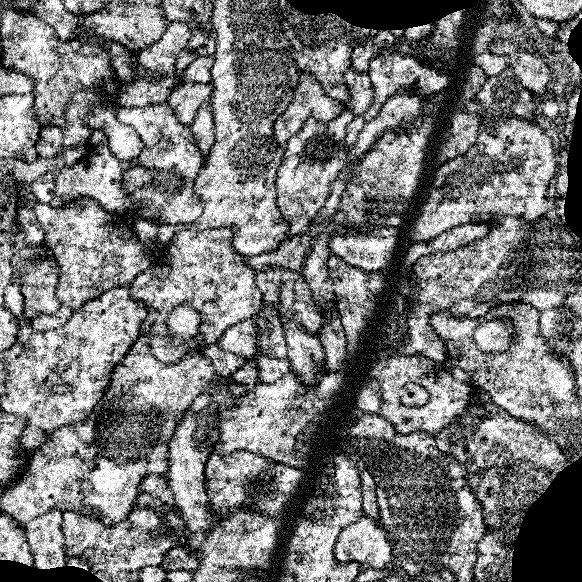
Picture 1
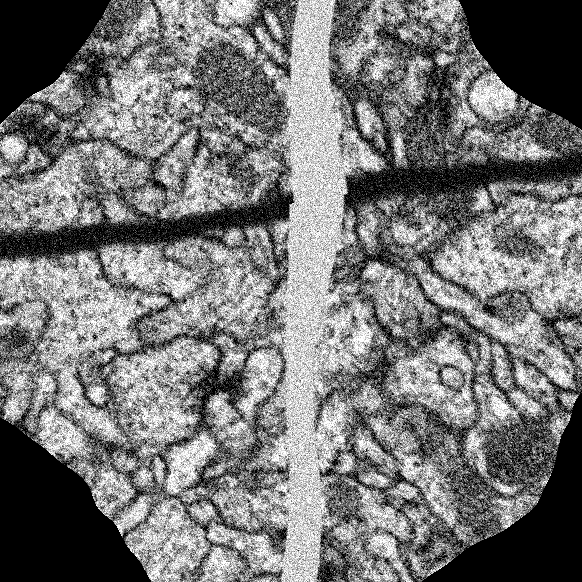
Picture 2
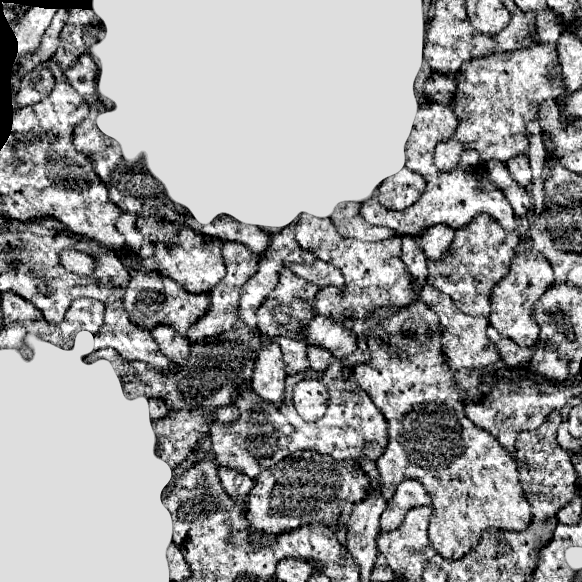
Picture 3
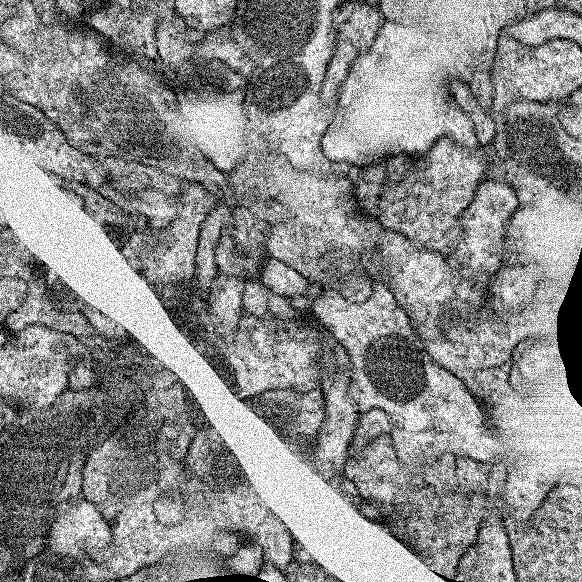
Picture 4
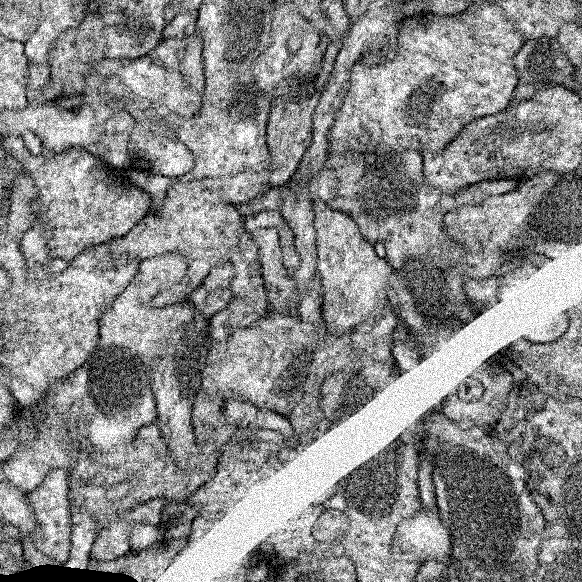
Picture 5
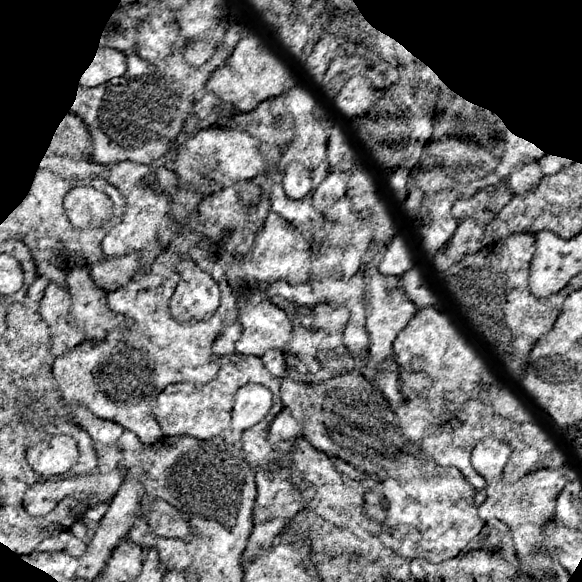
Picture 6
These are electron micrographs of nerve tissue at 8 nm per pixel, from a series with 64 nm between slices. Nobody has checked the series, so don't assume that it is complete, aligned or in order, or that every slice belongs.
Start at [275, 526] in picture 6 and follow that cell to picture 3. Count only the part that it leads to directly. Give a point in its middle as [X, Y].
[237, 485]

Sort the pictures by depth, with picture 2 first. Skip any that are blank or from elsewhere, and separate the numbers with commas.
2, 5, 1, 4, 3, 6

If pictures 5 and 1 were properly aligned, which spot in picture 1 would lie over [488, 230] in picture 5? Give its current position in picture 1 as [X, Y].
[462, 276]

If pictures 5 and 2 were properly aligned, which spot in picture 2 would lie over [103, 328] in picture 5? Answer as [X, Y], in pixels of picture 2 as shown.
[105, 263]

